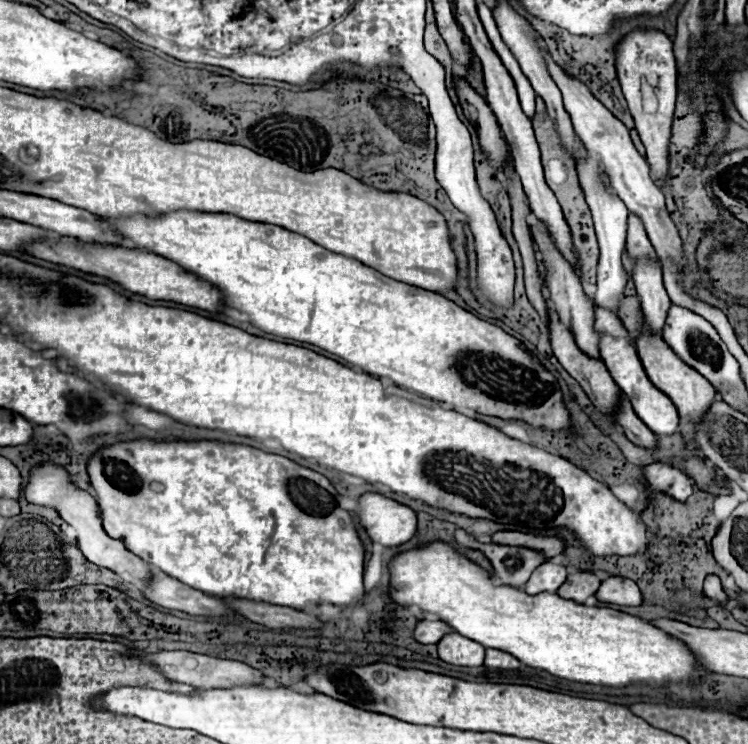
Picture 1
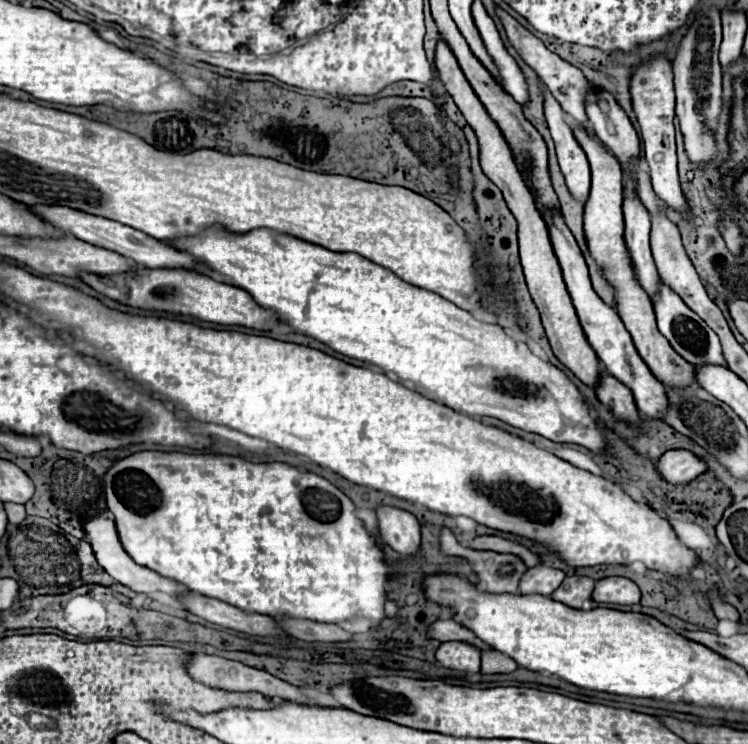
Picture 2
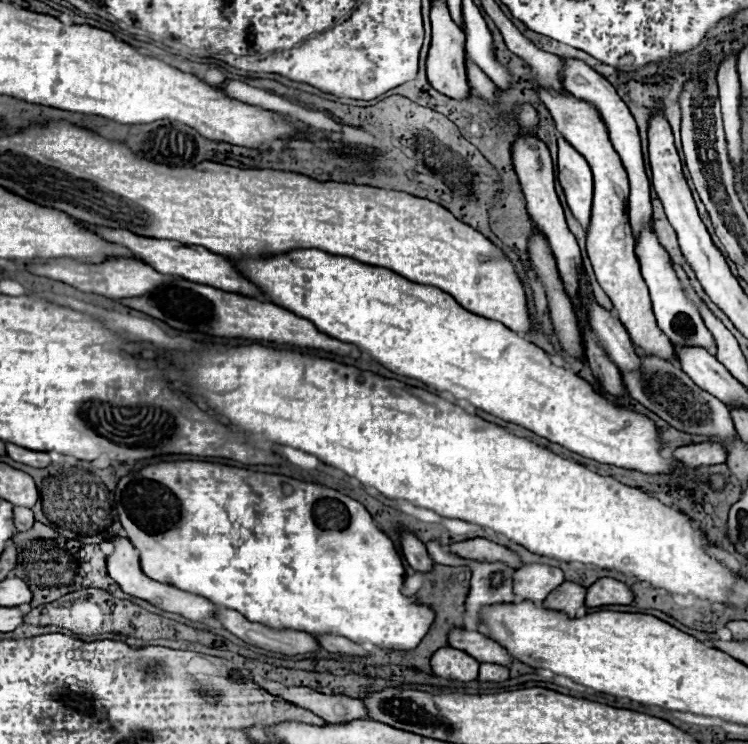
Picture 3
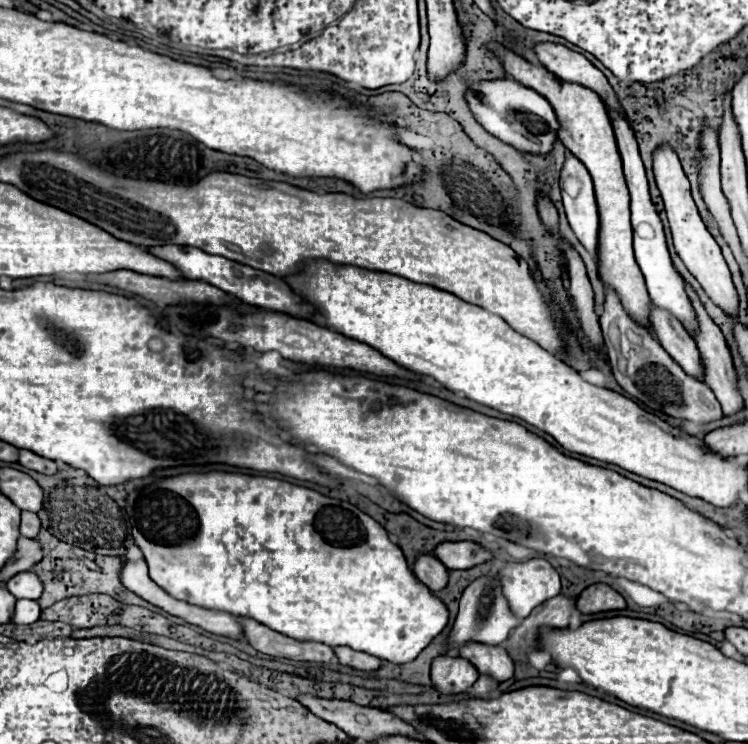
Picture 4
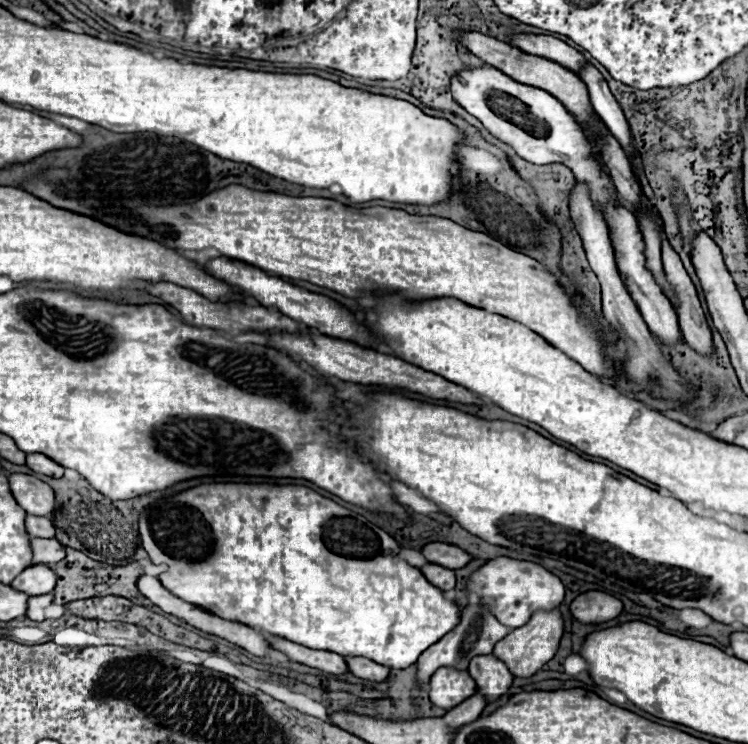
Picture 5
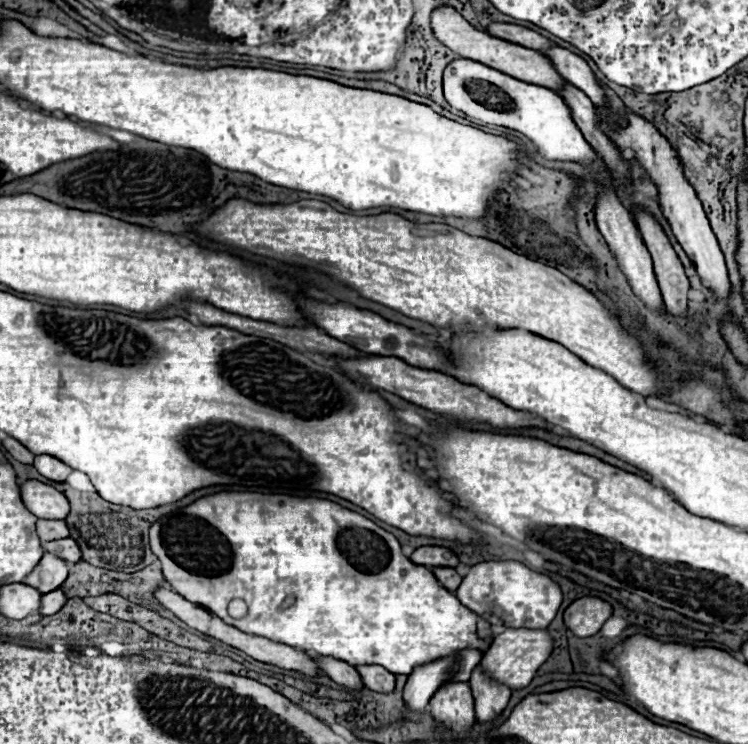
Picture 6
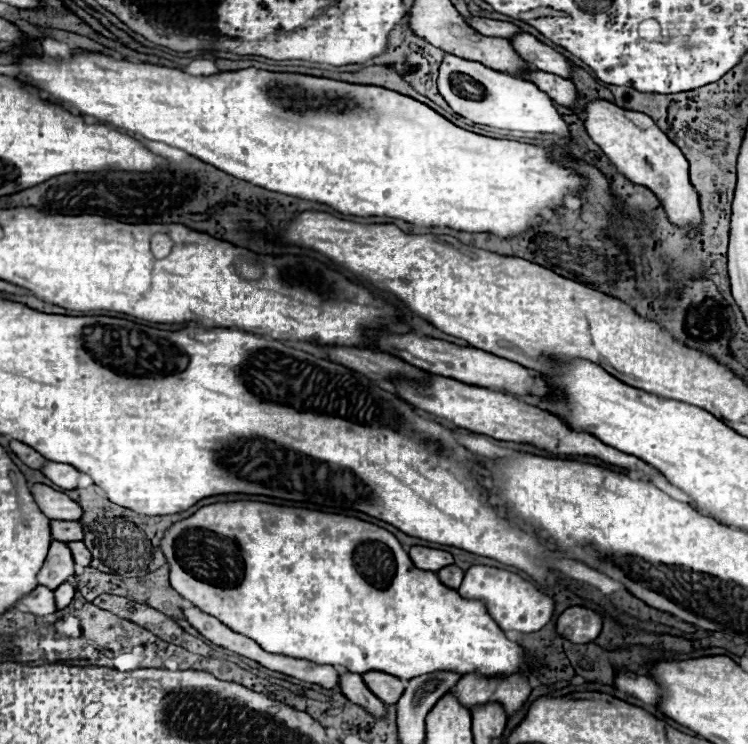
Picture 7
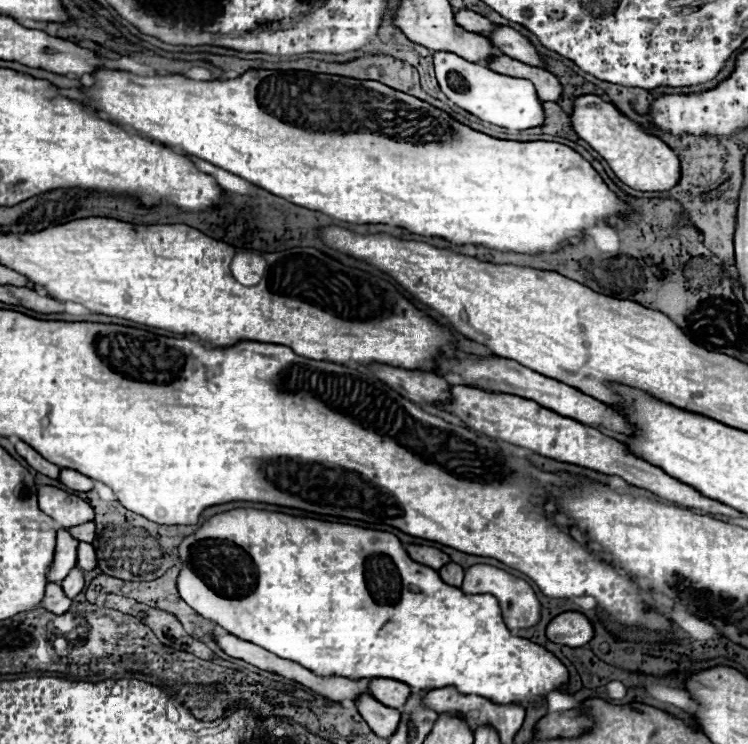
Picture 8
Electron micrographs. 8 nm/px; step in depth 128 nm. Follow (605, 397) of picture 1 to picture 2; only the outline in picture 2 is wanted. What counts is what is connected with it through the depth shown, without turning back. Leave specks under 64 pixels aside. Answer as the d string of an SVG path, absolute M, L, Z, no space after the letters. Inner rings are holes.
M440 38L438 44L436 44L436 52L434 52L434 66L436 66L436 74L440 78L440 82L444 84L446 92L454 98L456 106L462 110L466 122L470 122L470 126L474 128L474 132L478 134L478 144L480 144L480 164L482 164L482 170L484 174L502 190L506 202L508 202L508 208L512 210L512 214L516 216L518 220L518 240L520 240L520 260L522 260L522 268L524 268L524 276L526 276L526 282L528 282L528 288L530 288L530 294L540 310L540 316L542 316L542 324L546 328L546 336L550 340L550 346L556 354L556 358L566 366L570 368L584 384L588 386L596 386L598 382L598 376L600 376L600 362L592 350L592 346L588 344L584 332L582 332L582 326L580 326L580 320L576 316L576 310L572 306L572 300L570 300L570 294L566 290L566 284L562 280L562 272L560 272L560 264L554 256L554 250L552 250L552 242L550 242L550 232L548 232L548 226L542 218L542 214L538 212L536 208L536 202L534 202L534 196L532 192L528 190L520 170L516 168L514 164L514 158L512 158L512 152L504 140L504 136L500 134L496 122L492 118L488 118L488 112L484 110L484 106L480 104L478 96L474 94L474 90L470 88L468 80L464 78L452 50L448 48L448 44Z

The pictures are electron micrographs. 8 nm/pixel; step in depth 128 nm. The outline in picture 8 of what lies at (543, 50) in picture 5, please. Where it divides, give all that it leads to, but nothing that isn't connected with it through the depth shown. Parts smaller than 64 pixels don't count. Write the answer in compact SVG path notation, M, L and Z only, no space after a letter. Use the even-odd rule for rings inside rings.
M466 8L454 10L454 20L458 26L462 26L468 32L492 32L496 28L496 24L492 24L484 16L480 16L472 10L466 10Z

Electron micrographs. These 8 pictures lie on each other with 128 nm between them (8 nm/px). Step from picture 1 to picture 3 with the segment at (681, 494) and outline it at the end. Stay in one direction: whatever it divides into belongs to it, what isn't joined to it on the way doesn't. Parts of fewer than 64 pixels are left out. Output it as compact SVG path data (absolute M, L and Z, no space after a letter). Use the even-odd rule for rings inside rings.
M702 442L702 444L690 444L676 448L672 454L678 462L692 466L692 468L702 468L702 466L714 466L726 462L726 448L724 444L718 442Z

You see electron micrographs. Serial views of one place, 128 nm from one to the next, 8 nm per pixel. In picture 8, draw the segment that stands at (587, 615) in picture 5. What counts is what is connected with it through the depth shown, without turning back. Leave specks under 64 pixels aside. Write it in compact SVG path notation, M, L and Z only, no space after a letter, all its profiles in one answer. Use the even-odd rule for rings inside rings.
M564 612L552 618L552 622L546 628L546 636L556 644L578 648L592 640L594 630L588 618L580 612Z

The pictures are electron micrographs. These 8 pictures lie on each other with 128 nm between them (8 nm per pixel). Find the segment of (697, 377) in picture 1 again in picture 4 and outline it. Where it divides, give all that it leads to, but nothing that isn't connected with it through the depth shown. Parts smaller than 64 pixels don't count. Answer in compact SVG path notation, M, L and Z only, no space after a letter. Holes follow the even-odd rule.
M488 42L486 48L502 62L504 70L520 84L544 94L544 98L554 106L558 122L560 122L560 142L588 168L594 180L596 202L600 212L600 248L598 248L598 272L600 280L606 286L612 286L628 314L638 322L650 328L650 296L642 278L642 272L634 260L632 252L632 228L630 228L630 194L622 174L622 160L616 148L614 130L608 118L608 112L600 100L600 96L580 84L562 82L556 78L546 66L536 66L522 56L514 54L500 42Z

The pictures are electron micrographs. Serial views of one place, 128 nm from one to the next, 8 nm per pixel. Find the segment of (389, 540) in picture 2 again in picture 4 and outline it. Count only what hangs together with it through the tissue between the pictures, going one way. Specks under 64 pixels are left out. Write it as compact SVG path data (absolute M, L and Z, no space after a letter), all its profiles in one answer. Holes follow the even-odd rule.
M420 554L414 564L416 578L426 584L430 590L442 590L448 584L448 570L438 562L436 558L430 558L430 554Z

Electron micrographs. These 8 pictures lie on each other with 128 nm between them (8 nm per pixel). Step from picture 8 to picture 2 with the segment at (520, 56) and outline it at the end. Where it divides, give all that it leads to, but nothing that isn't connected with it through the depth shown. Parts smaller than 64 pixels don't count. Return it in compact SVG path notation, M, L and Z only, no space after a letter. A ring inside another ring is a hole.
M660 280L660 288L658 292L654 294L652 298L654 302L654 312L656 312L656 320L658 320L658 330L668 338L668 342L672 344L672 348L684 358L688 360L690 364L694 366L700 366L700 364L724 364L726 366L726 360L722 356L722 348L720 348L720 340L718 336L714 334L714 330L710 330L706 326L706 322L694 314L684 302L682 298L670 288L666 286L662 280Z

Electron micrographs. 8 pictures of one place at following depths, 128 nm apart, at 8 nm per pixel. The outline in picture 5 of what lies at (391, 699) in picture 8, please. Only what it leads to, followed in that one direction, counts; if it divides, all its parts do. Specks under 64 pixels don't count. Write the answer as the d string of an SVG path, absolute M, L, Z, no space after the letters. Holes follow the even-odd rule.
M346 658L348 662L348 670L364 680L372 680L372 682L384 682L390 674L390 668L386 666L378 666L376 662L370 662L366 658Z

